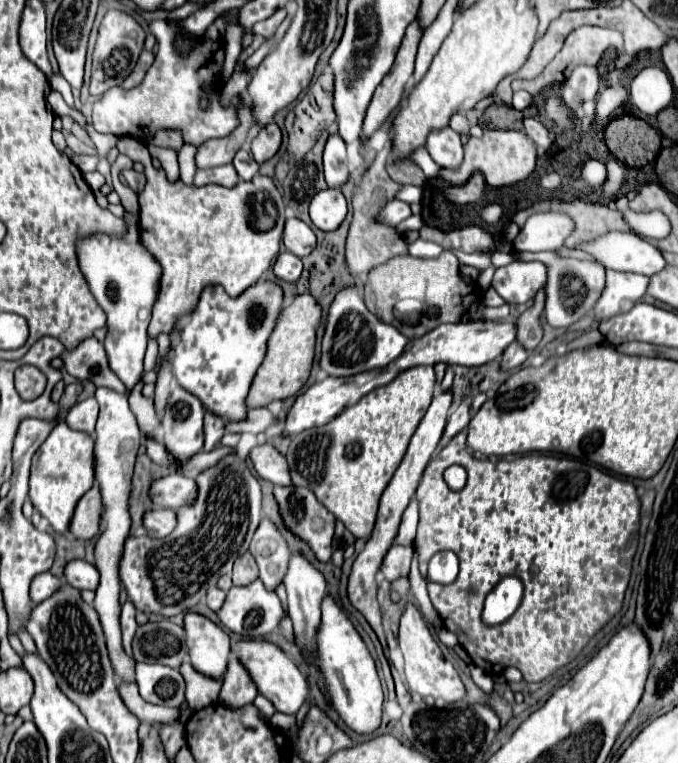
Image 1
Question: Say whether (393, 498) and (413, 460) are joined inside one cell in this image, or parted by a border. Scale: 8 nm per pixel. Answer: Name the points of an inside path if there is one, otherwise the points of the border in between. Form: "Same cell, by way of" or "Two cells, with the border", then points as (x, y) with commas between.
Same cell, by way of (412, 479)

